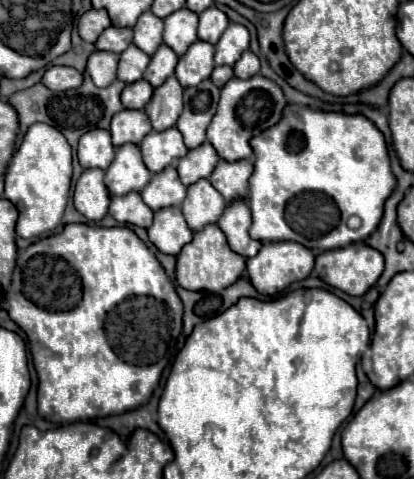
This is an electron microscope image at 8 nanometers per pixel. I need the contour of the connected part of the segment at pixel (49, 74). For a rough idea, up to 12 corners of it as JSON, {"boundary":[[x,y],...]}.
{"boundary":[[49,66],[43,84],[53,90],[71,90],[81,74],[69,66]]}

